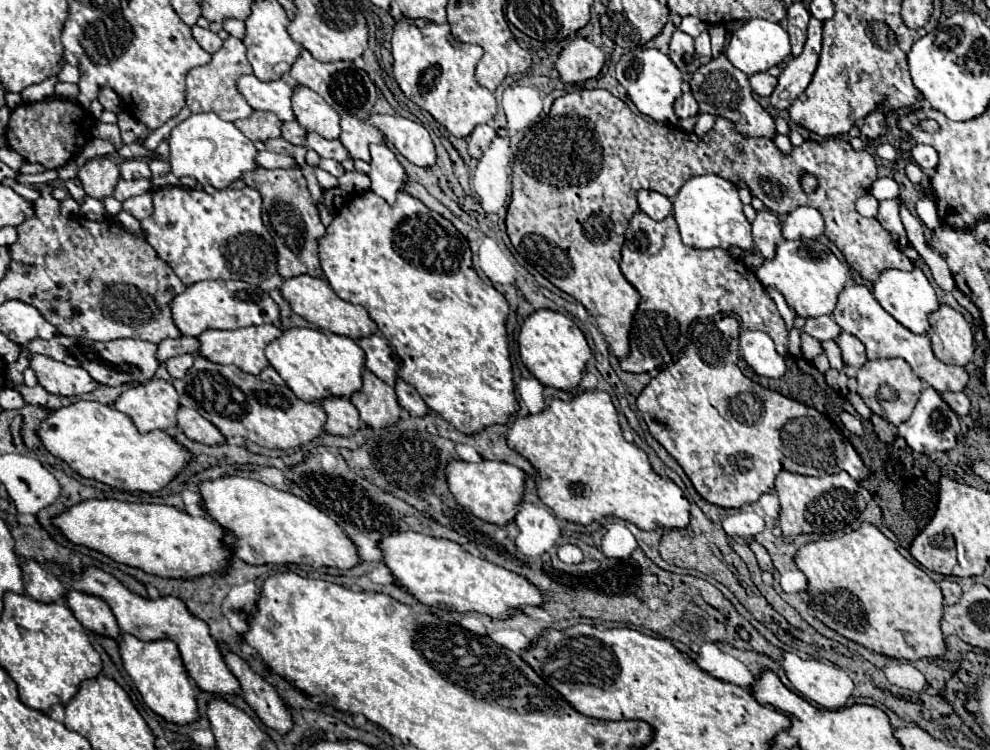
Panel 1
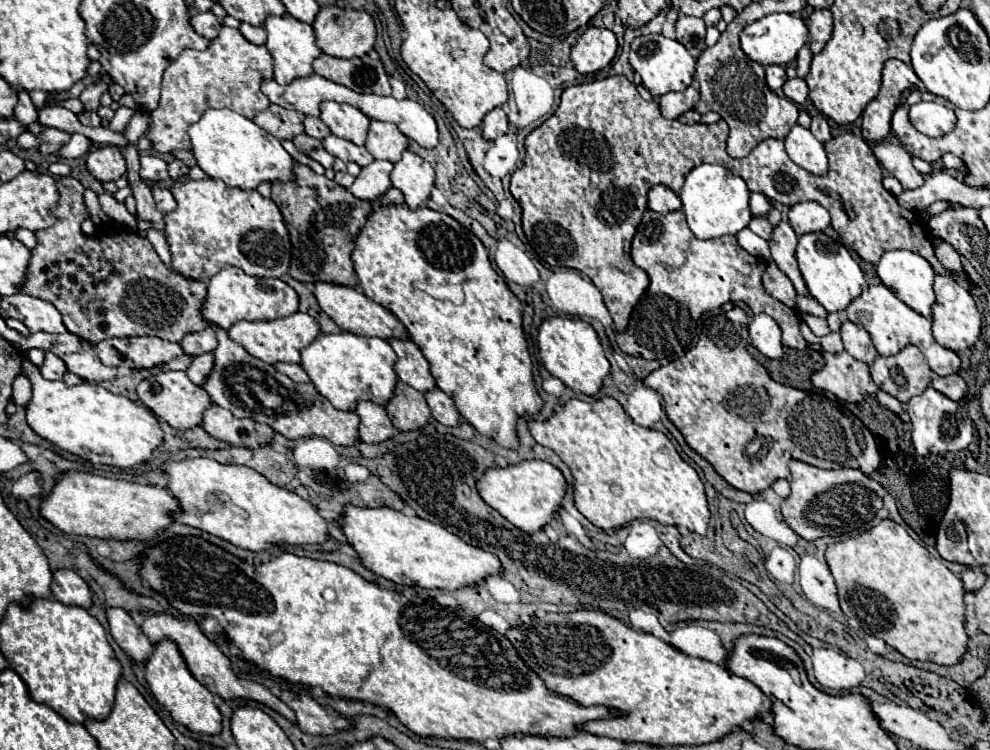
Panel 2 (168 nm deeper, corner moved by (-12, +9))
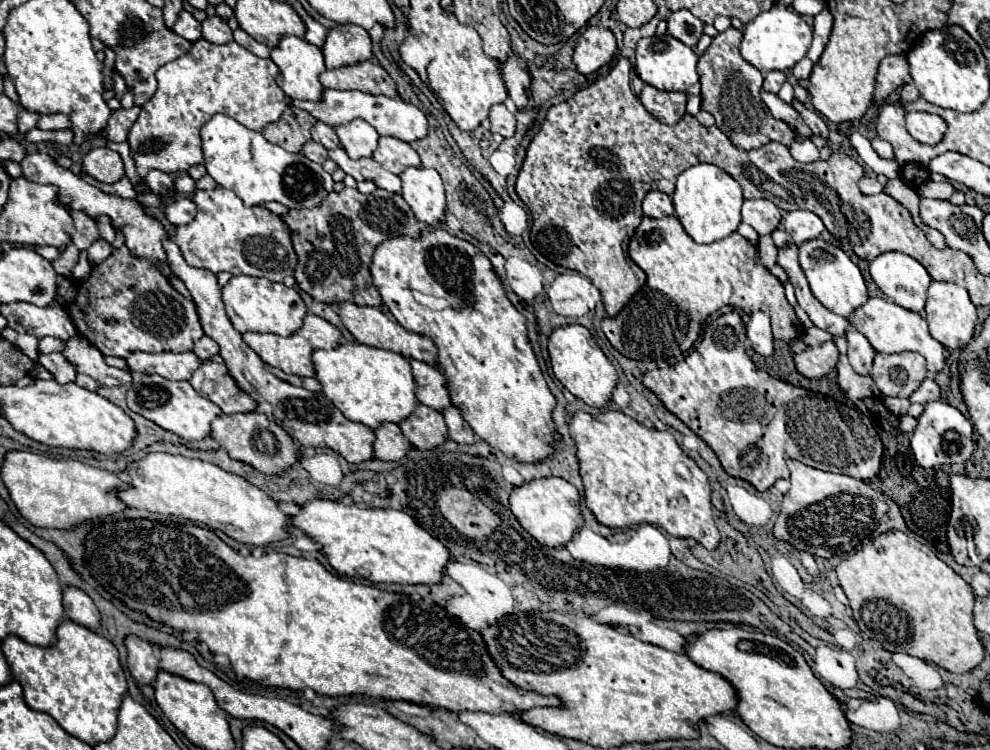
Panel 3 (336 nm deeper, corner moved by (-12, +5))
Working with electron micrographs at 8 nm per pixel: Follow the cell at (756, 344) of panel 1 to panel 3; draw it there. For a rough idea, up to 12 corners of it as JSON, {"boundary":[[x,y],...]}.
{"boundary":[[762,311],[746,325],[752,349],[764,357],[774,353],[770,317]]}

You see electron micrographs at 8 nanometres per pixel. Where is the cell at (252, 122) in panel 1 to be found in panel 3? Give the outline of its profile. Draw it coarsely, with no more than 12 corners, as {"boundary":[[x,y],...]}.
{"boundary":[[288,107],[262,135],[290,153],[310,141],[316,119]]}

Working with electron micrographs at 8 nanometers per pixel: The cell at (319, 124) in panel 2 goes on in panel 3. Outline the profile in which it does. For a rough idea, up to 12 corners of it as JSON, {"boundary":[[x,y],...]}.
{"boundary":[[316,123],[310,133],[326,149],[340,147],[330,125]]}

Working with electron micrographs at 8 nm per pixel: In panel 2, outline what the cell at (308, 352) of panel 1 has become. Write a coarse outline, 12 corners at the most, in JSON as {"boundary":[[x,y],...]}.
{"boundary":[[320,335],[302,369],[340,411],[394,397],[388,341]]}

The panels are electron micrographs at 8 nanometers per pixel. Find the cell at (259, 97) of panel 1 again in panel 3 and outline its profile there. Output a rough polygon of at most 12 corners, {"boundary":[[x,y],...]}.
{"boundary":[[324,89],[292,101],[332,127],[360,117],[406,143],[428,135],[418,107],[384,95]]}

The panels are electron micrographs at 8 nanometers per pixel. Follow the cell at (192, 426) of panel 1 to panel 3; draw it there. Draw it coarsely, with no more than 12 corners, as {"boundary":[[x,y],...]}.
{"boundary":[[262,413],[218,415],[212,433],[236,461],[282,473],[298,445]]}

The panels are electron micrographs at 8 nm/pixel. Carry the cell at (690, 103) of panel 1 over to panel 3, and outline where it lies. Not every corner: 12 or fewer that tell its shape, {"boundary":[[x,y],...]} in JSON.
{"boundary":[[644,85],[642,105],[660,123],[686,115],[686,93]]}

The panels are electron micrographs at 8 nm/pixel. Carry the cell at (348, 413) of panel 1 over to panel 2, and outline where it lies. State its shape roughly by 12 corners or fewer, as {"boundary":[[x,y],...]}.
{"boundary":[[360,401],[360,441],[384,443],[398,433],[386,409]]}

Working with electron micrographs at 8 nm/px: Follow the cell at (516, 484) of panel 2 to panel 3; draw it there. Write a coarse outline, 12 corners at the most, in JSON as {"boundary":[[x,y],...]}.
{"boundary":[[562,477],[510,491],[510,511],[540,545],[570,541],[580,495]]}

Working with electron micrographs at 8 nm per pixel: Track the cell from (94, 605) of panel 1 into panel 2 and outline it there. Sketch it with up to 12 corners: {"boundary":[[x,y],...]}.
{"boundary":[[106,609],[114,641],[134,663],[152,643],[122,609]]}

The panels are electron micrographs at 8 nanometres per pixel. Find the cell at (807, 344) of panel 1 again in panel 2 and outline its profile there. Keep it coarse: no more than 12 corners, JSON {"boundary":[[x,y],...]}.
{"boundary":[[774,261],[766,267],[764,287],[774,299],[796,307],[796,291]]}

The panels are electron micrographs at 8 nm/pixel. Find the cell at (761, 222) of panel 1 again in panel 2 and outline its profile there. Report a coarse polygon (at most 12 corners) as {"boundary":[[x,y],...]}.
{"boundary":[[780,221],[770,239],[772,259],[796,293],[808,297],[794,257],[798,235]]}

